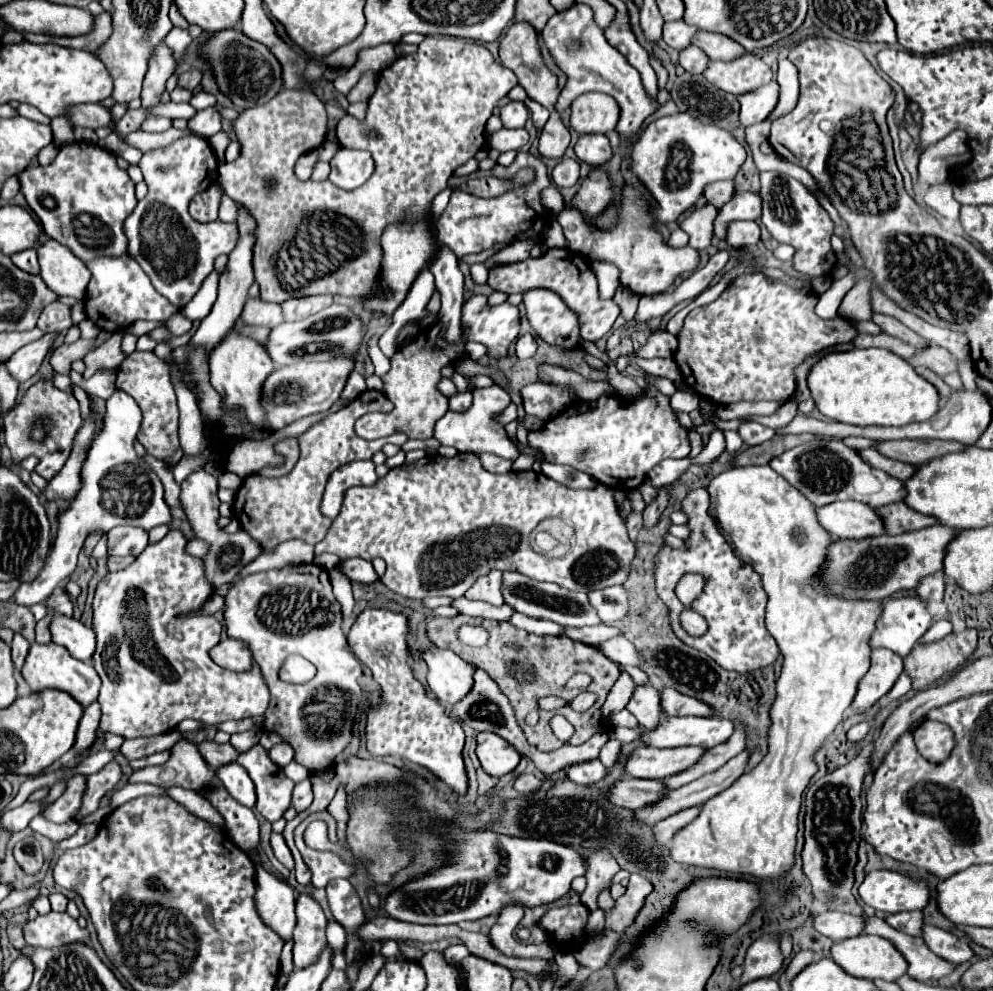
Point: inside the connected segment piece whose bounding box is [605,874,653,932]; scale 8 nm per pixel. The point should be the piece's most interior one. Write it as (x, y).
(621, 915)

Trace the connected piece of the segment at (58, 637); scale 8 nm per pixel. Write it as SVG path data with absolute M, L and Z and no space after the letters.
M55 614L51 622L51 634L53 642L65 646L73 658L81 662L93 662L93 652L97 644L93 628L85 626L75 618L65 618L61 614Z

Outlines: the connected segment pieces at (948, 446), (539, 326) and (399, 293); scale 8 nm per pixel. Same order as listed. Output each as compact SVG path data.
M885 440L875 444L875 450L881 452L883 456L901 460L913 466L925 464L927 460L933 460L937 456L943 456L947 452L957 452L963 448L965 448L963 444L947 442L947 440Z
M529 290L529 294L523 296L523 304L531 328L543 338L543 342L561 350L571 350L581 344L577 314L569 310L557 294L551 290Z
M427 220L419 222L419 224L397 224L397 226L389 226L389 230L385 230L383 234L383 240L381 240L381 246L383 246L383 278L381 278L381 284L385 288L391 290L389 298L369 298L365 300L365 308L369 310L375 310L375 312L385 312L385 314L393 314L393 310L405 300L405 294L409 290L409 286L413 284L413 280L417 278L417 274L427 268L433 252L435 252L435 238L429 230L429 224Z

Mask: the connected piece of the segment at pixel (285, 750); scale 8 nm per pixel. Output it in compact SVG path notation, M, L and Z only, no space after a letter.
M281 742L281 744L275 744L271 750L269 750L269 756L271 760L277 764L277 766L287 766L291 760L293 760L293 748L287 744L287 742Z

